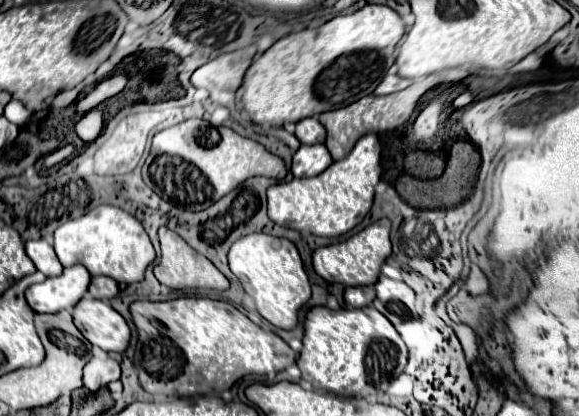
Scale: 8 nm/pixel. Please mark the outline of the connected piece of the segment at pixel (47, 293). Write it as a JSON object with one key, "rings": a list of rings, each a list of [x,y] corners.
{"rings":[[[76,264],[72,268],[64,268],[60,276],[46,278],[42,284],[34,284],[26,290],[26,300],[34,312],[58,312],[72,310],[82,296],[86,294],[90,284],[90,272]]]}

